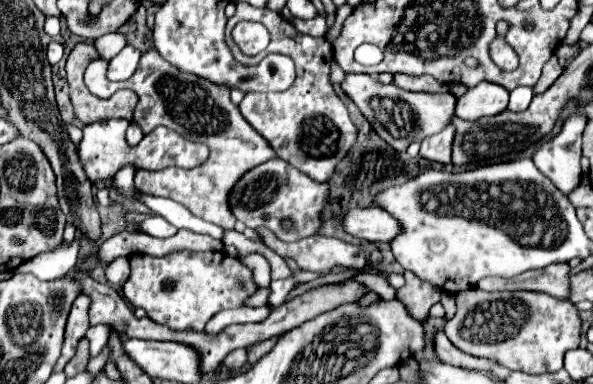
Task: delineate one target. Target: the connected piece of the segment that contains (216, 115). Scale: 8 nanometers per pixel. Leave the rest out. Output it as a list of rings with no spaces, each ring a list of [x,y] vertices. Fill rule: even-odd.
[[[154,49],[142,53],[140,63],[136,73],[126,79],[126,81],[108,81],[106,77],[106,61],[104,59],[96,59],[88,65],[86,73],[84,73],[84,83],[90,89],[90,93],[98,95],[98,97],[110,97],[114,91],[118,89],[132,89],[134,93],[138,93],[138,105],[134,109],[134,121],[142,127],[144,133],[152,131],[158,125],[164,127],[172,127],[174,131],[178,131],[180,135],[184,135],[186,139],[192,141],[200,141],[206,143],[210,147],[210,157],[206,159],[206,163],[202,163],[200,167],[194,169],[162,169],[162,171],[138,171],[134,181],[138,191],[148,193],[148,195],[156,195],[156,197],[166,197],[172,201],[182,203],[184,207],[188,207],[196,217],[204,219],[204,221],[212,221],[214,225],[220,225],[222,229],[232,229],[236,223],[236,217],[232,213],[230,207],[230,193],[234,189],[234,185],[256,165],[270,161],[272,157],[276,157],[276,153],[272,151],[272,147],[268,145],[268,141],[256,133],[256,129],[240,115],[238,107],[232,105],[230,101],[230,91],[226,87],[216,87],[214,83],[208,83],[206,79],[198,79],[196,75],[190,73],[182,73],[176,67],[172,67],[168,61],[162,59],[162,55]]]

